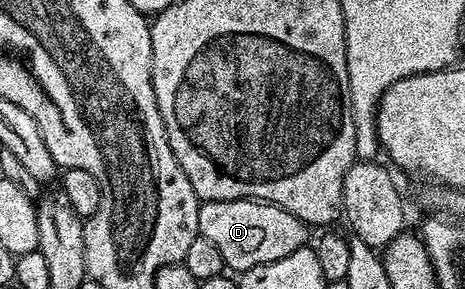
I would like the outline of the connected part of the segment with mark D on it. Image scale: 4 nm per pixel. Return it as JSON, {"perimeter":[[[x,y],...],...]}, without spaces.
{"perimeter":[[[255,199],[208,203],[200,210],[202,236],[210,239],[229,270],[243,271],[268,265],[305,248],[309,226],[278,205]]]}

